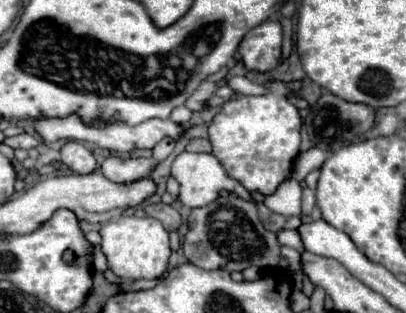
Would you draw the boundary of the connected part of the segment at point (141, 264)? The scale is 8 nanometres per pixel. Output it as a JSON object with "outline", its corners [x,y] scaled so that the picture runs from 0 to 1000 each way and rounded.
{"outline":[[[300,687],[286,706],[266,706],[246,732],[251,802],[266,827],[266,853],[300,891],[384,891],[394,885],[419,827],[419,764],[414,738],[389,700],[374,693],[310,693]]]}

